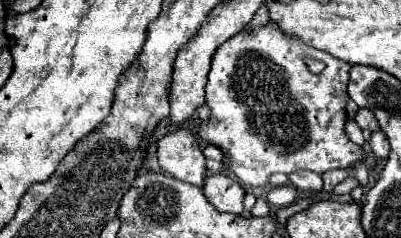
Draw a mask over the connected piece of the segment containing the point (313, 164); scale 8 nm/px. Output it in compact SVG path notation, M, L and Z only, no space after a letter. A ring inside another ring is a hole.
M272 23L252 33L238 33L212 57L206 85L210 117L200 123L196 135L222 149L226 153L224 167L250 187L266 187L272 173L310 169L322 175L330 169L354 167L364 149L354 145L344 131L348 71L348 63L314 47L304 47L296 39L284 39ZM306 57L322 61L324 71L312 73L304 63Z

